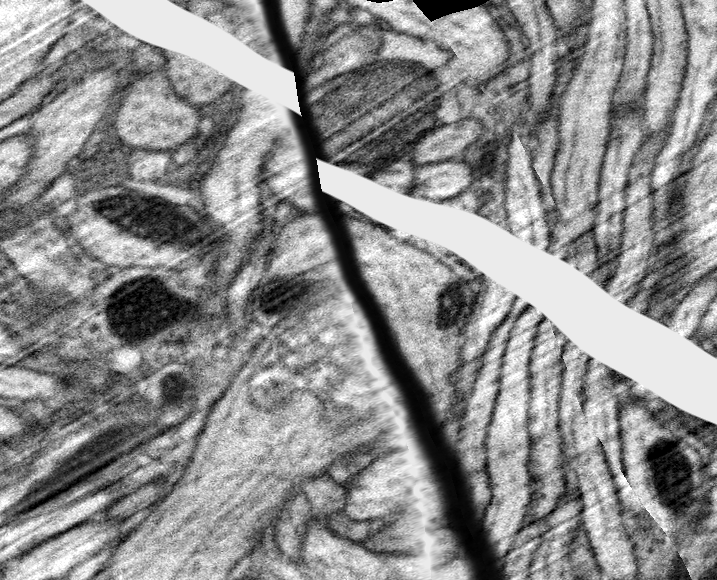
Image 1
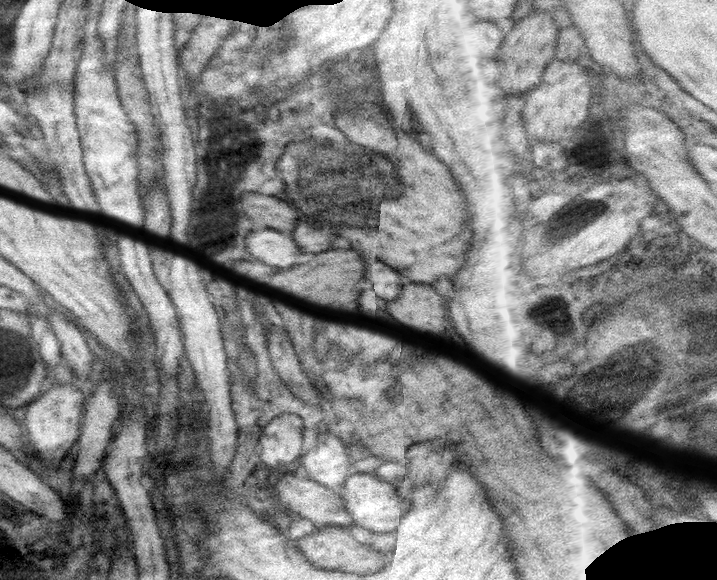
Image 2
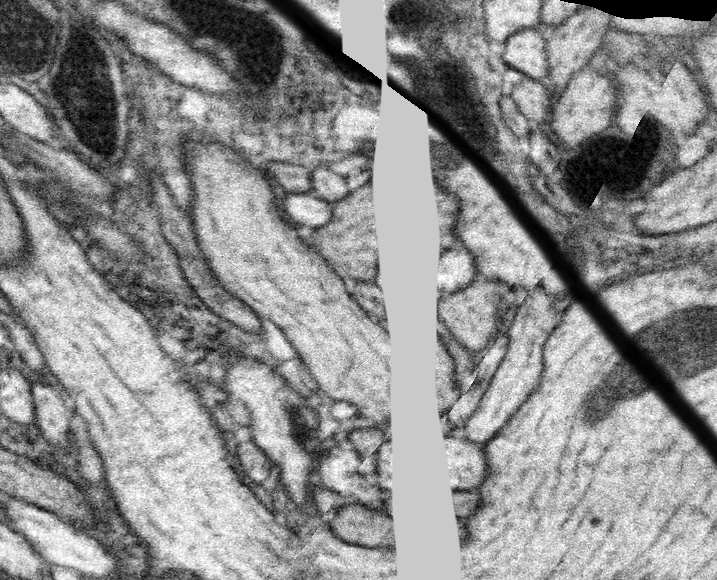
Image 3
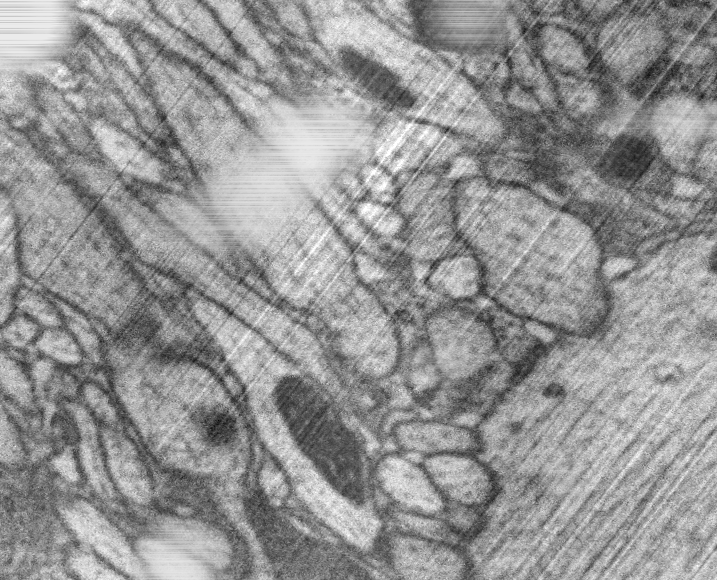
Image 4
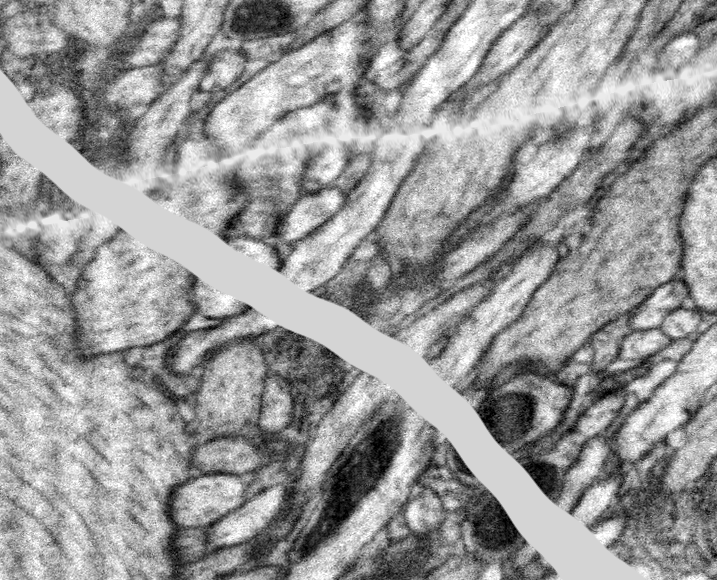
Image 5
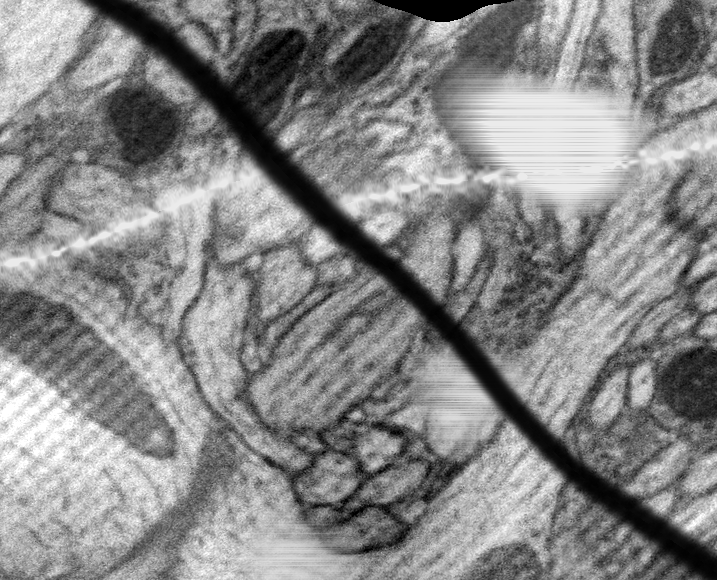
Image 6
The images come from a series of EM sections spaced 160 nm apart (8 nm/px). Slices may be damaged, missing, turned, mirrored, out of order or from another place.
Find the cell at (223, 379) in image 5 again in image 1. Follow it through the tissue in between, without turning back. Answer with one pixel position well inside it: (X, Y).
(303, 245)

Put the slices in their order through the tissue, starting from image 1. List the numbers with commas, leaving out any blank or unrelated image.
1, 2, 6, 3, 4, 5

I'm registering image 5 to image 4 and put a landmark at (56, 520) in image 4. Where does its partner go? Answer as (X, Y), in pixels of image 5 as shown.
(667, 500)

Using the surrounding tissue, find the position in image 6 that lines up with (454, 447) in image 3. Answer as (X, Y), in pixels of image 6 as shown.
(303, 458)

